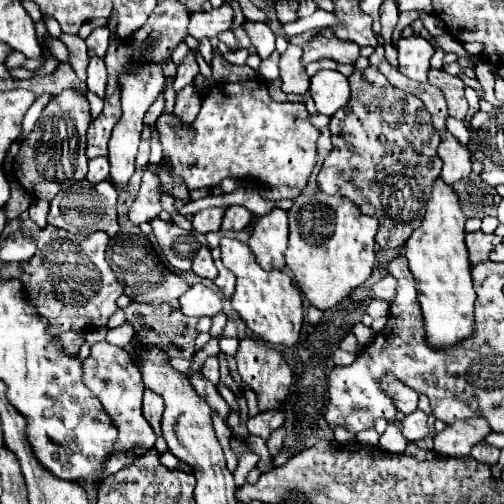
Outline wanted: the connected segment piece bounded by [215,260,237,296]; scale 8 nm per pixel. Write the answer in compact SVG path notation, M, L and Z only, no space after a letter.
M215 260L215 266L217 266L217 270L219 270L219 276L215 278L215 284L225 292L225 296L233 296L235 282L237 282L237 280L235 280L235 274L233 274L231 270L227 270L221 260Z

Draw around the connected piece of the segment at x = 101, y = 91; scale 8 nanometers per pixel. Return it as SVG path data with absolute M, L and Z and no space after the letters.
M91 56L89 66L87 66L87 88L95 92L97 96L105 98L105 88L107 88L107 70L103 58Z

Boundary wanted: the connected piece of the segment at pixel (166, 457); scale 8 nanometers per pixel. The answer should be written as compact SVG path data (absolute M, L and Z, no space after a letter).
M166 451L160 455L160 462L163 466L168 469L180 469L184 470L186 464L180 461L176 456L174 456L171 452Z

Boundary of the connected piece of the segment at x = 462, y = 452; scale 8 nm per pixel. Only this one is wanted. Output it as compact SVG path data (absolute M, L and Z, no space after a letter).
M483 418L453 422L435 436L435 452L445 456L469 456L471 448L489 432L489 424Z

